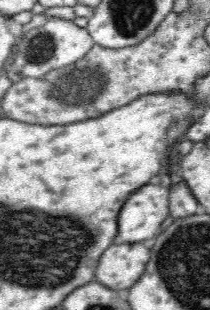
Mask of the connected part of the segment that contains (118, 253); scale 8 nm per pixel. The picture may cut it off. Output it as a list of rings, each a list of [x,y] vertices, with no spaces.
[[[115,243],[103,253],[93,278],[109,289],[124,293],[143,275],[147,261],[149,249],[145,245]]]

